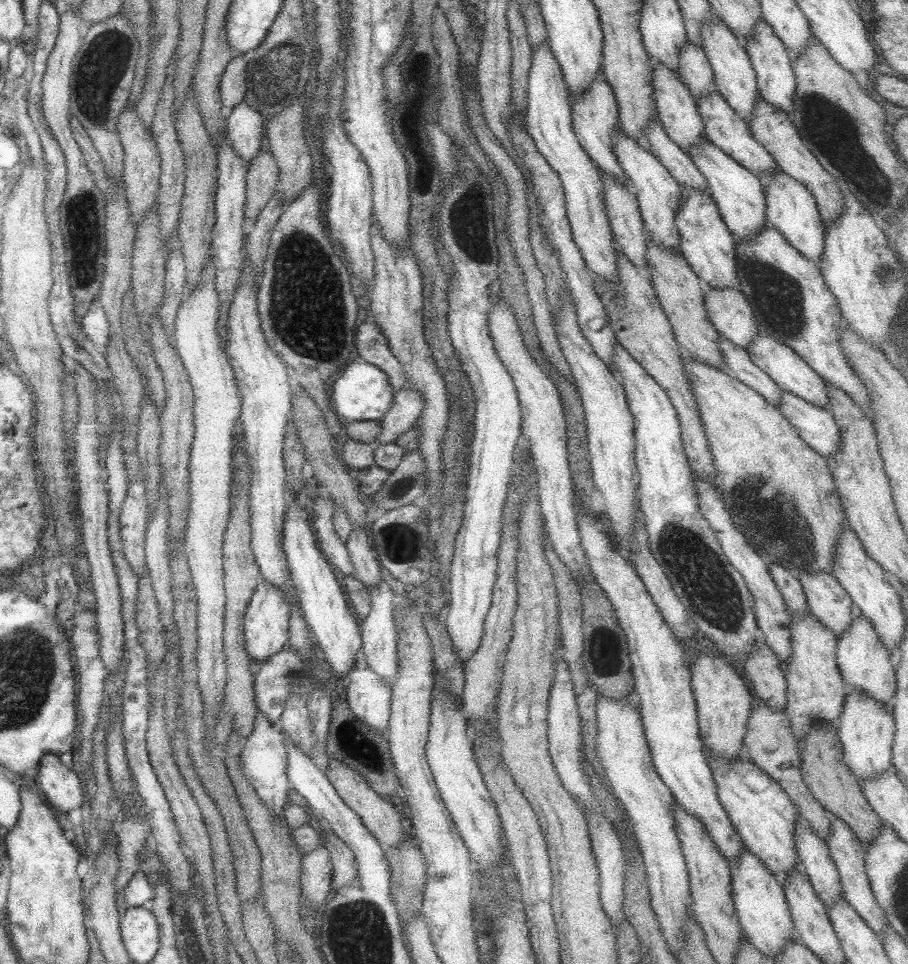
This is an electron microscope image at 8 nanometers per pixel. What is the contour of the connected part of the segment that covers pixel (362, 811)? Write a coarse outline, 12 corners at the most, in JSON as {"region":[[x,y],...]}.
{"region":[[329,759],[325,774],[337,796],[381,848],[404,838],[392,802],[358,772]]}

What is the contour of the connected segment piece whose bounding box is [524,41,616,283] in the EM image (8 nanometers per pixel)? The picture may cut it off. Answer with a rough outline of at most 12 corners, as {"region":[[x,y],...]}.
{"region":[[546,41],[532,48],[524,130],[557,173],[584,265],[616,283],[597,167],[572,131]]}

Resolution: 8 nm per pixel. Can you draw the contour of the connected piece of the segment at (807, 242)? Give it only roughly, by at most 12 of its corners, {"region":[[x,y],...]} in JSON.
{"region":[[779,169],[764,183],[765,226],[818,264],[825,227],[813,195]]}

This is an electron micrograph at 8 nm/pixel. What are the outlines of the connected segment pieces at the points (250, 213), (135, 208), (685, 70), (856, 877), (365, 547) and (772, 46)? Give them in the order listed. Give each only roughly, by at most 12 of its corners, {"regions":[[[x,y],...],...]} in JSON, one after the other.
{"regions":[[[263,146],[246,165],[243,214],[274,196],[277,165]],[[134,104],[120,110],[122,187],[133,225],[154,204],[159,159]],[[685,40],[678,80],[694,100],[713,89],[713,72],[700,46]],[[840,818],[824,842],[843,900],[881,939],[888,924],[864,871],[865,846]],[[365,527],[344,545],[352,577],[370,588],[385,577]],[[759,19],[743,45],[758,96],[790,114],[789,51]]]}

